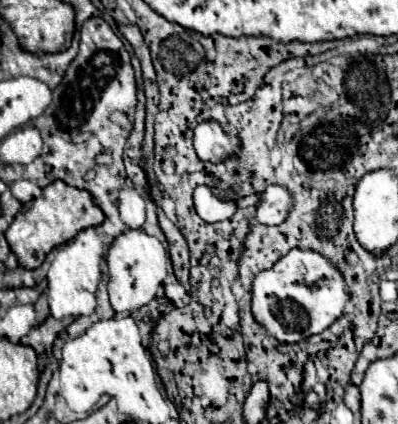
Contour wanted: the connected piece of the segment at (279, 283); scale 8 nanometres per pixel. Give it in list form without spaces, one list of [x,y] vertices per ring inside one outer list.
[[[291,249],[271,269],[261,271],[253,279],[251,313],[279,343],[299,343],[333,325],[333,321],[343,315],[347,301],[345,281],[329,259],[315,251]]]

